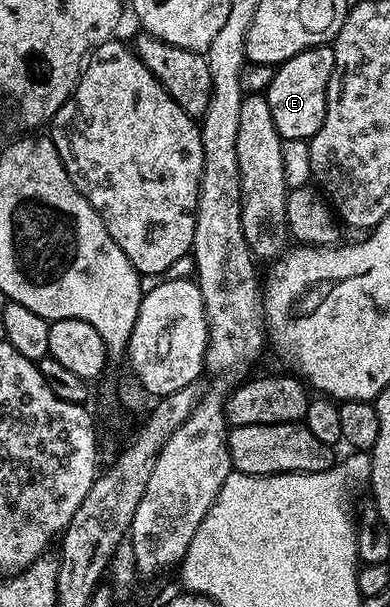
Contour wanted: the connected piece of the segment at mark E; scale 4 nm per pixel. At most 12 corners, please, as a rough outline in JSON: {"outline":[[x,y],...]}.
{"outline":[[334,47],[275,69],[264,93],[283,140],[324,124]]}

